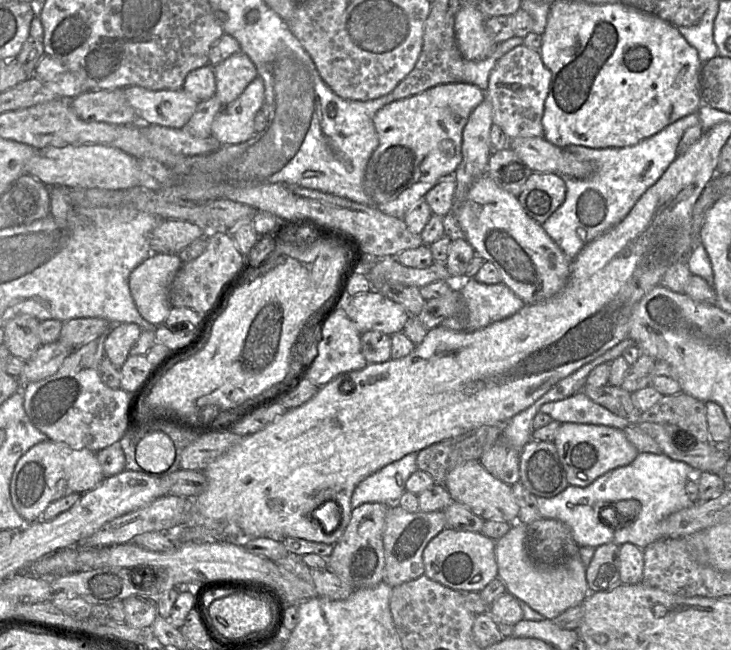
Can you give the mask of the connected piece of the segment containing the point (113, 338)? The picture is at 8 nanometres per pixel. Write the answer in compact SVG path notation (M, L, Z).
M120 323L111 327L104 342L104 353L116 368L121 369L141 333L142 329L132 323Z

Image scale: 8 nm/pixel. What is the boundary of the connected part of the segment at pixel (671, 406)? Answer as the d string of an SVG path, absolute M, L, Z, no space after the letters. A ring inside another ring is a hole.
M684 392L663 396L653 407L640 414L637 422L675 425L701 443L710 440L705 403Z

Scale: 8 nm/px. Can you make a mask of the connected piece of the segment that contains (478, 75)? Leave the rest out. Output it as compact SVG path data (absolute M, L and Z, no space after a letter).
M513 37L507 41L497 45L493 54L481 61L465 61L464 72L461 82L466 82L478 86L482 91L486 92L490 73L496 62L507 52L513 48L522 45L523 38Z

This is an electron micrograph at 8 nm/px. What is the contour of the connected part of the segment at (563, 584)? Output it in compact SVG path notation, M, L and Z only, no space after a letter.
M516 522L506 535L495 541L498 577L505 583L507 592L550 620L571 607L581 605L590 591L586 577L587 568L579 554L554 564L536 562L527 551L526 540L527 525Z

